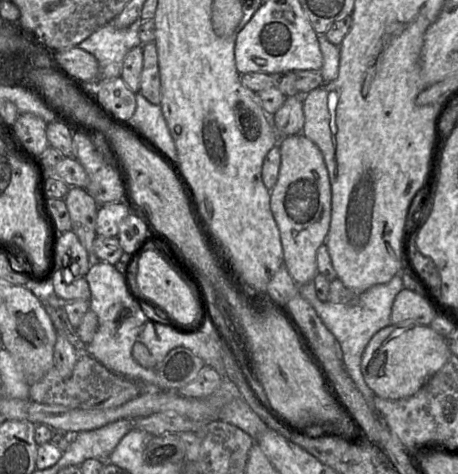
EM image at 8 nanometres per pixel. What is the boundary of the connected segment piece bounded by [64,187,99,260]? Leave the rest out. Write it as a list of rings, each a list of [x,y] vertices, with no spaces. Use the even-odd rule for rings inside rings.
[[[70,187],[64,201],[70,214],[72,231],[77,235],[91,260],[95,260],[93,242],[97,237],[96,218],[99,205],[86,189],[80,187]]]

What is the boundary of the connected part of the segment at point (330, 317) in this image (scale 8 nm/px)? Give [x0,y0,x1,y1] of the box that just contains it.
[299,273,404,409]

